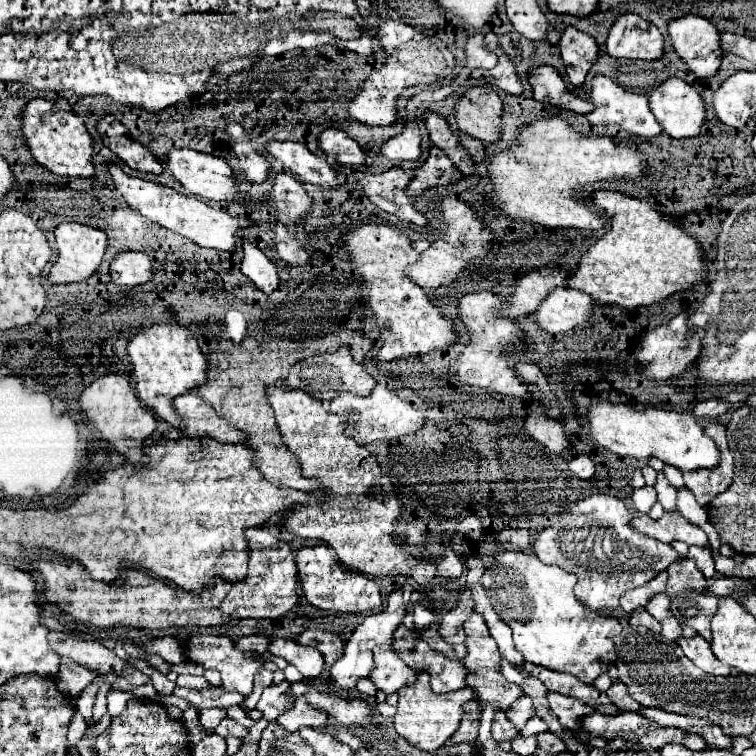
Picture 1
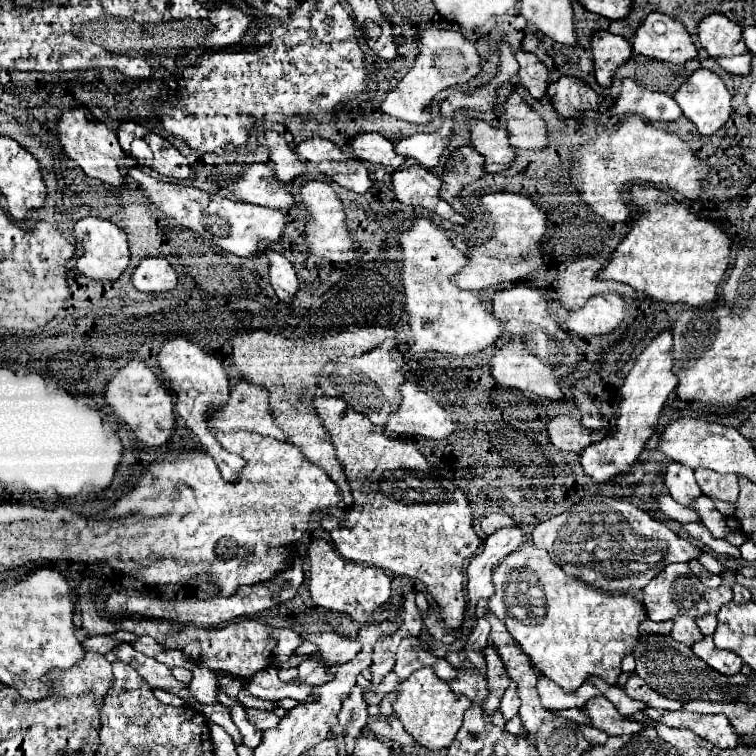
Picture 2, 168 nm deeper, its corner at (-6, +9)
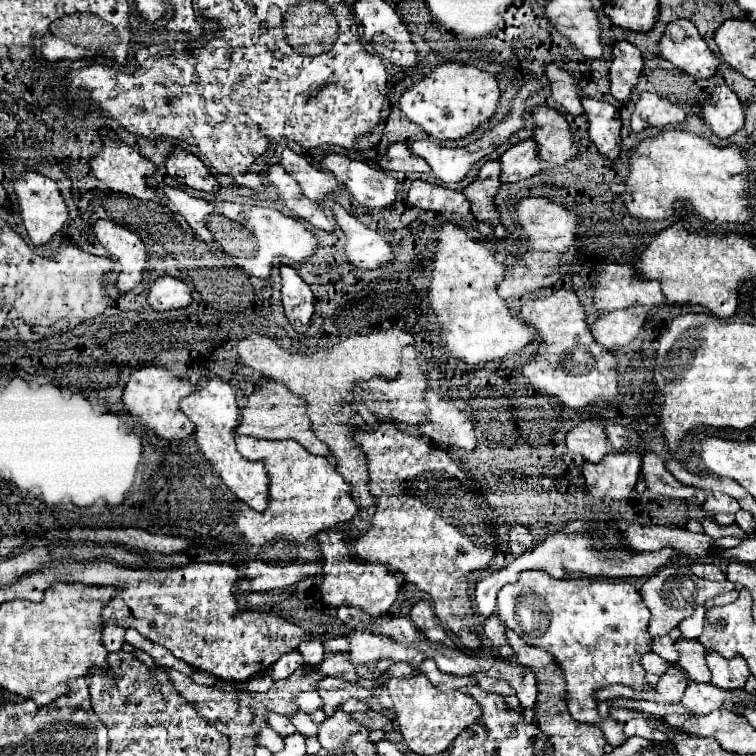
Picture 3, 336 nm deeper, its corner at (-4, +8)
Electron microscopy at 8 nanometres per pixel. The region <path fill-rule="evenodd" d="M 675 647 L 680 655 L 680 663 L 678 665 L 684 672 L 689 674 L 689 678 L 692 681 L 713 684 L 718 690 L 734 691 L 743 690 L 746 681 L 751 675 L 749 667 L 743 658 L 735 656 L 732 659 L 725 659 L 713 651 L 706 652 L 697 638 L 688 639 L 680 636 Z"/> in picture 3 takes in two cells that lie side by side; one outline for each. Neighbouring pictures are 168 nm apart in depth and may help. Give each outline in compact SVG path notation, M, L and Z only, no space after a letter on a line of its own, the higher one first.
M680 636L675 647L680 655L678 665L689 674L689 678L695 682L711 684L712 673L706 663L706 650L698 639Z
M708 651L706 663L712 673L711 684L718 690L743 690L751 675L747 663L740 656L725 659L713 651Z

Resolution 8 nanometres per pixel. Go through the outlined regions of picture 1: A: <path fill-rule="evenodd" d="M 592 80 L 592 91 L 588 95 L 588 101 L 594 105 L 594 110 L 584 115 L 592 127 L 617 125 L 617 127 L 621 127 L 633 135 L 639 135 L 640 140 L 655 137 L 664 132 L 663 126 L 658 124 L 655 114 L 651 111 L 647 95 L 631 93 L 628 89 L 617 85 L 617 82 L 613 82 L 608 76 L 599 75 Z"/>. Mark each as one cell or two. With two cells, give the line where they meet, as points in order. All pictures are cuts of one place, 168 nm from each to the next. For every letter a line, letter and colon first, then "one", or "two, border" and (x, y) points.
A: one

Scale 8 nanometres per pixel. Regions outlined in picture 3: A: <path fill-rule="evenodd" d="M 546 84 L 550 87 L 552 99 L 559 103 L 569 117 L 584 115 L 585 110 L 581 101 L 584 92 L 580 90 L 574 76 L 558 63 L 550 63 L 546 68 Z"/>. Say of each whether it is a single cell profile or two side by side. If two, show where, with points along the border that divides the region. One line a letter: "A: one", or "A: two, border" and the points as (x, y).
A: one

